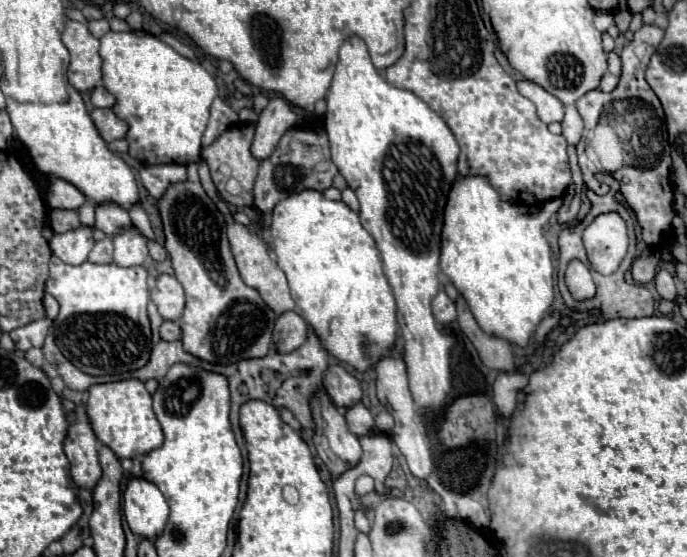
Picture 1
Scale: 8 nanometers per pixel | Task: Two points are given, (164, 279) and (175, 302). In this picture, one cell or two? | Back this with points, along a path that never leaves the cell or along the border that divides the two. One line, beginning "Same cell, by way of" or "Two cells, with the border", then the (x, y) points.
Same cell, by way of (168, 297)

